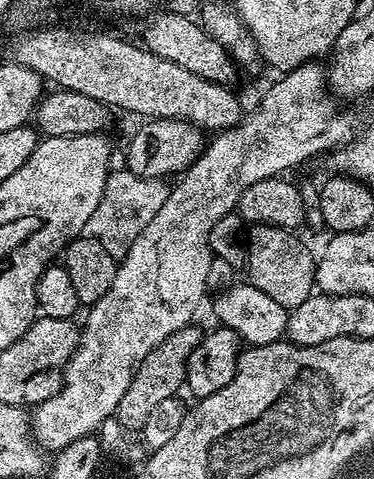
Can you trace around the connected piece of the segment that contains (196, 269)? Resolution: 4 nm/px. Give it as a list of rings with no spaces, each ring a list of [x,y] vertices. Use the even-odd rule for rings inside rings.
[[[317,62],[301,64],[277,78],[281,80],[275,81],[266,90],[265,97],[250,116],[248,113],[241,123],[216,133],[202,148],[198,160],[180,173],[176,181],[178,184],[170,187],[167,202],[163,202],[163,210],[147,222],[127,254],[120,257],[117,273],[107,294],[103,294],[103,298],[96,300],[86,311],[89,313],[85,316],[85,325],[80,325],[77,349],[65,368],[65,383],[60,392],[32,409],[31,436],[42,449],[56,454],[76,439],[96,433],[102,422],[116,413],[119,398],[123,398],[127,386],[131,386],[131,378],[139,362],[143,362],[143,358],[147,358],[159,342],[175,334],[175,330],[194,323],[193,315],[200,310],[209,288],[209,271],[214,258],[209,235],[223,214],[236,209],[243,190],[260,180],[280,177],[288,173],[285,172],[288,168],[297,168],[304,160],[311,159],[316,152],[323,154],[344,145],[354,135],[355,128],[349,125],[348,118],[337,112],[338,105],[331,99],[326,87],[326,69],[319,65]]]

